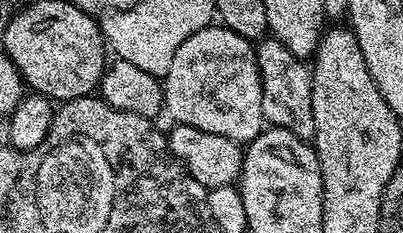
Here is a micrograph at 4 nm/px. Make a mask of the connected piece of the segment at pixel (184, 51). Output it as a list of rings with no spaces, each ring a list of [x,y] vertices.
[[[213,23],[202,31],[194,31],[194,35],[174,51],[170,71],[163,77],[162,84],[164,109],[175,124],[226,135],[226,139],[241,143],[252,141],[266,128],[256,45],[224,25]]]

